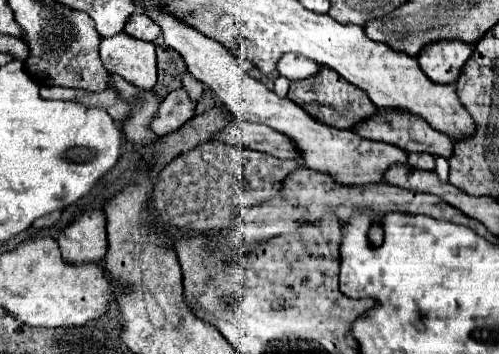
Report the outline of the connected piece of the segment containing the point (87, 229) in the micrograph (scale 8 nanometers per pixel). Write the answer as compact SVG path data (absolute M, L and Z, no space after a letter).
M103 209L83 211L59 235L61 255L69 263L101 263L107 249Z

